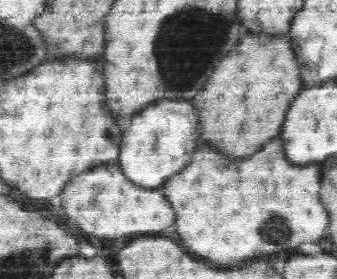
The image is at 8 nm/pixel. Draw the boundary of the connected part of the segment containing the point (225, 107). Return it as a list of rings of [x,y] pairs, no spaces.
[[[287,34],[244,36],[240,44],[220,60],[204,90],[194,98],[202,138],[218,148],[218,152],[238,159],[258,152],[264,142],[278,136],[286,108],[290,108],[294,96],[304,89],[302,80],[298,80],[298,64],[294,62]]]

